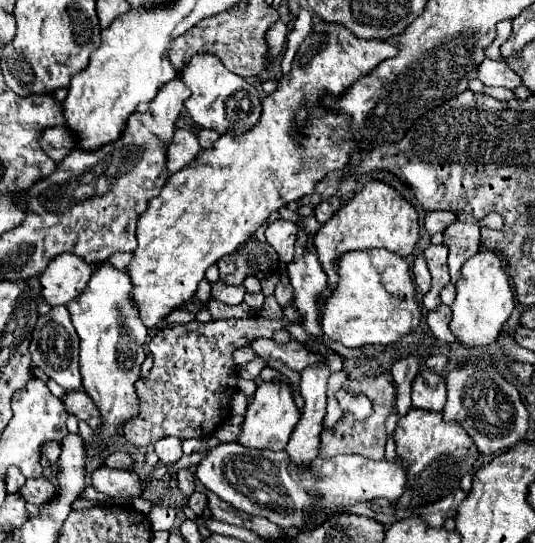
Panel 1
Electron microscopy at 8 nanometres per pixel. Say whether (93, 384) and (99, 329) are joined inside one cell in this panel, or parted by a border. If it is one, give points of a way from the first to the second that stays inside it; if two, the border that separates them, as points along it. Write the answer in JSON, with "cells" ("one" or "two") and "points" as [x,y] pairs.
{"cells":"one","points":[[90,358]]}

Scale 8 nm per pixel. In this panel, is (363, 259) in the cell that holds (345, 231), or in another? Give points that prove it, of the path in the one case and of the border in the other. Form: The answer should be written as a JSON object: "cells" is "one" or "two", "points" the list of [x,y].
{"cells":"two","points":[[335,287],[339,280],[337,263],[341,259],[342,254],[358,250],[385,248],[403,257]]}

